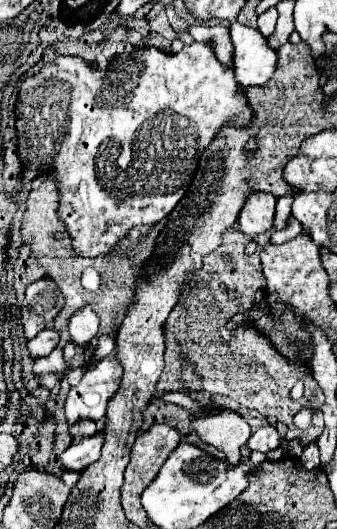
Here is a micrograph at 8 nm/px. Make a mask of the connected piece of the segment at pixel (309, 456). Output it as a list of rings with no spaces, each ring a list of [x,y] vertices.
[[[306,445],[300,461],[302,461],[302,465],[306,469],[318,469],[320,467],[320,451],[318,451],[318,445]]]

